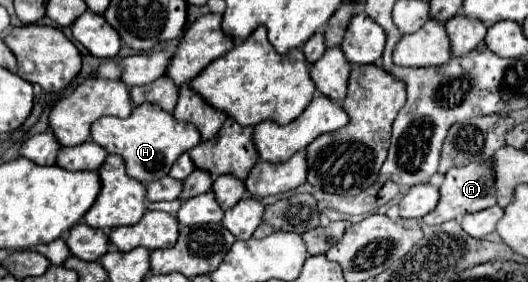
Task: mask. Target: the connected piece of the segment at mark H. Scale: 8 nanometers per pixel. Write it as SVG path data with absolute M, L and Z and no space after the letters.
M144 103L134 107L132 115L126 119L120 117L102 117L92 123L90 137L94 143L106 149L110 155L120 155L126 163L128 177L150 183L168 175L174 161L198 145L198 131L188 123L174 123L174 117L160 107L152 107L152 103Z

